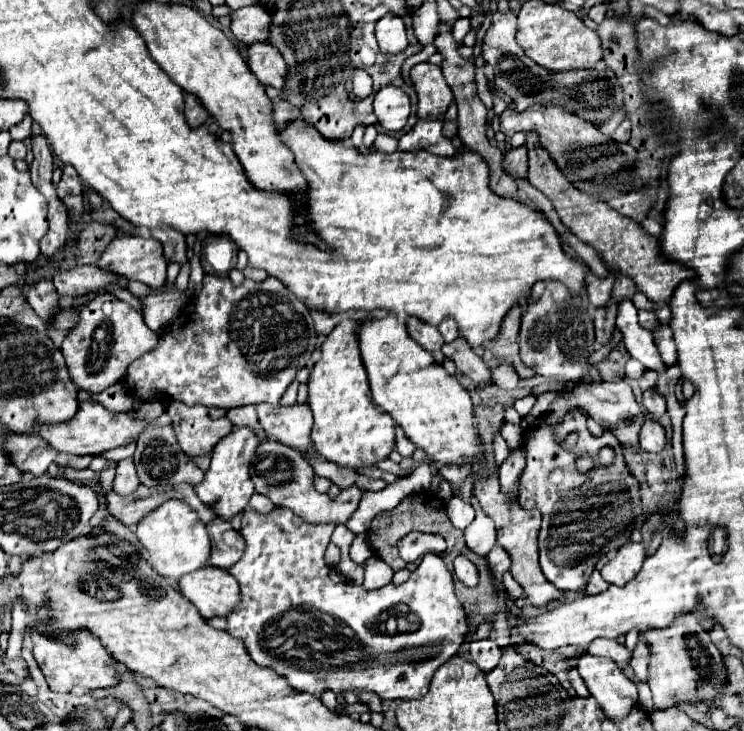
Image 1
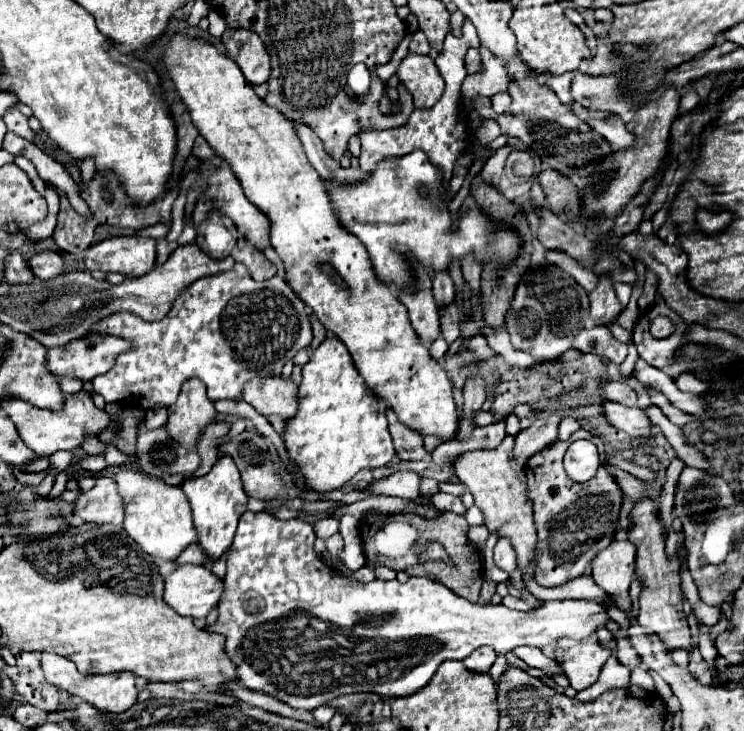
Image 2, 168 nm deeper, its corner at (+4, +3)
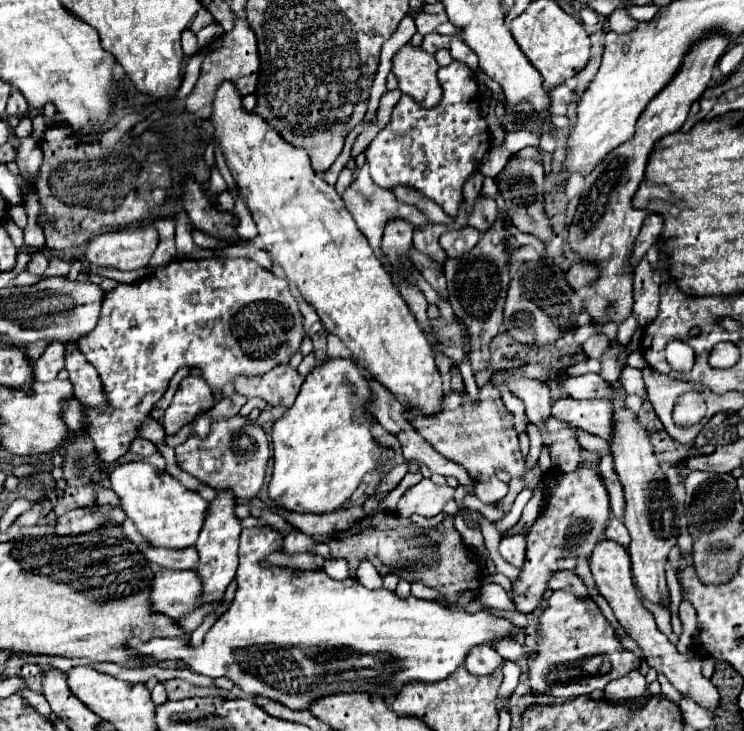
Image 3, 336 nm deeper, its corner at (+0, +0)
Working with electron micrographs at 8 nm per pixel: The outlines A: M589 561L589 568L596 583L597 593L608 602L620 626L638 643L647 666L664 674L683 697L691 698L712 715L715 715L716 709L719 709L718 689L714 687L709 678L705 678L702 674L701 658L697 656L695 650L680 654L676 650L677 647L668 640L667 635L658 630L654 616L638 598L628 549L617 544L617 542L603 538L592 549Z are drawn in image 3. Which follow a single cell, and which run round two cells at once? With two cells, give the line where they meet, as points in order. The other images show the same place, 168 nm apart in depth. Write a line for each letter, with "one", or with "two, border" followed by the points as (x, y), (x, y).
A: one

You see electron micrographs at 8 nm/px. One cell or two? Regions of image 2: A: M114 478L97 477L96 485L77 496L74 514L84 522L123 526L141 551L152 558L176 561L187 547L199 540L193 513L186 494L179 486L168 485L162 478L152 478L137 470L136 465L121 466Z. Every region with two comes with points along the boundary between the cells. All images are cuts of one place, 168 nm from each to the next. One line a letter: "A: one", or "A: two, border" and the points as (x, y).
A: two, border (114, 478), (117, 491), (124, 500), (123, 525)

